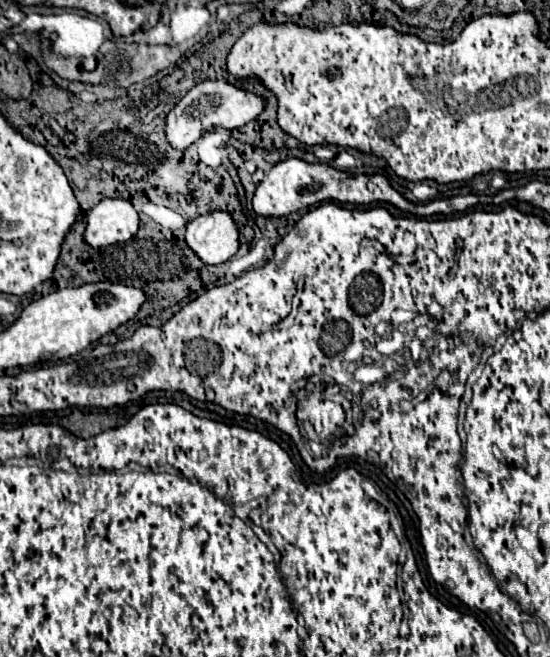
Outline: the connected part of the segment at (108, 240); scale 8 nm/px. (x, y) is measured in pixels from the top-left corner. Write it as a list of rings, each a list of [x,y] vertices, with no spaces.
[[[104,198],[86,216],[84,242],[102,248],[130,240],[138,232],[138,212],[128,200]]]

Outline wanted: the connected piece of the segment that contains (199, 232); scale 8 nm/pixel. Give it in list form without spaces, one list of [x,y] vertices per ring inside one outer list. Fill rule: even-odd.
[[[210,212],[188,222],[186,244],[204,264],[222,264],[240,246],[238,228],[228,212]]]

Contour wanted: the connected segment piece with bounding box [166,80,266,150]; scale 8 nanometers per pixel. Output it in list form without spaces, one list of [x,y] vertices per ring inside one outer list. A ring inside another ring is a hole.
[[[206,80],[206,82],[196,84],[166,114],[166,138],[168,138],[172,148],[184,150],[192,142],[196,142],[200,138],[200,134],[204,134],[204,132],[210,132],[214,128],[234,130],[234,128],[240,128],[240,126],[248,124],[250,120],[258,118],[258,114],[264,110],[264,106],[266,106],[264,98],[260,98],[256,94],[250,94],[242,88],[236,88],[226,80]]]

